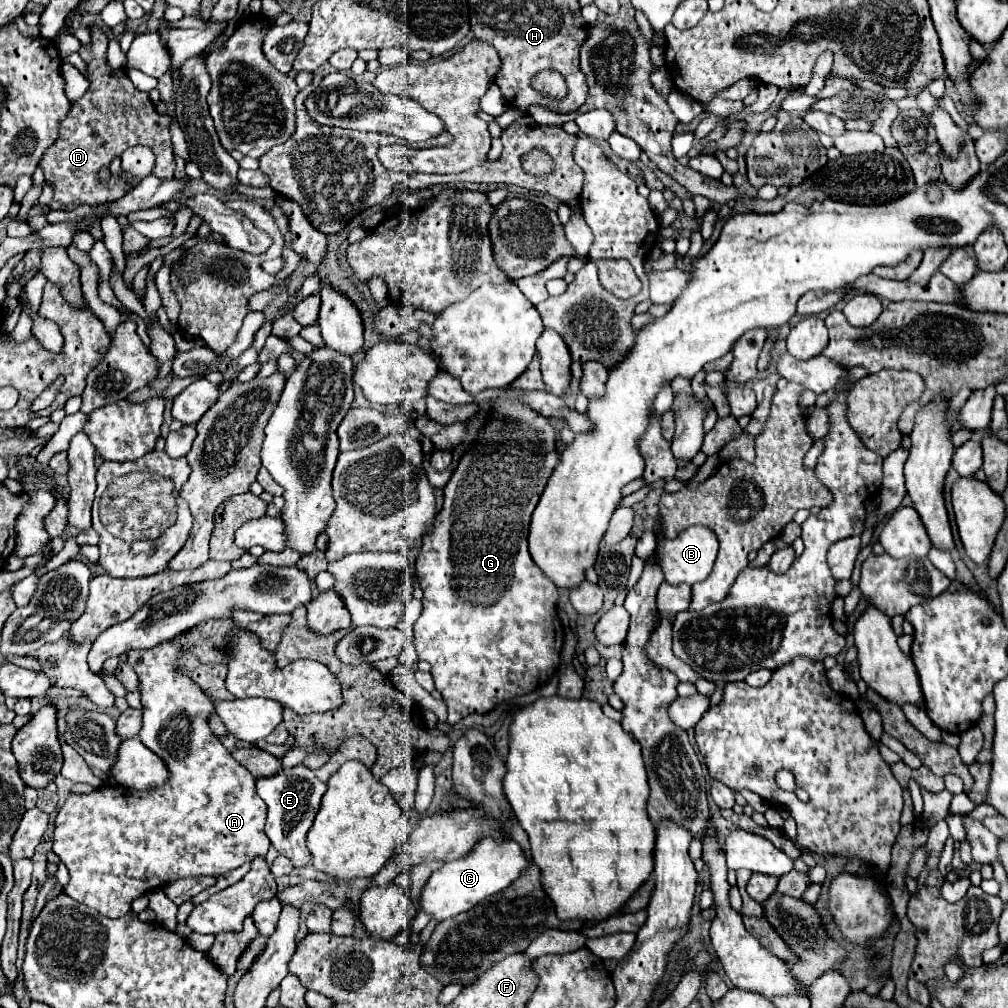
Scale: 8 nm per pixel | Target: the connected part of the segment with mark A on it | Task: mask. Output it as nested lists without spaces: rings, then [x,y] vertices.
[[[166,640],[150,650],[132,650],[126,658],[140,680],[138,690],[144,716],[138,736],[166,762],[170,770],[168,784],[141,792],[104,784],[90,794],[70,794],[56,816],[52,850],[70,870],[70,884],[64,886],[64,892],[108,918],[124,916],[134,898],[152,892],[162,884],[186,876],[218,878],[224,872],[250,862],[254,856],[266,856],[270,846],[268,836],[264,836],[264,802],[256,796],[252,774],[248,774],[248,770],[244,770],[212,734],[208,720],[216,714],[214,704],[204,696],[200,686],[178,668],[178,658],[184,652],[188,652],[184,646]]]

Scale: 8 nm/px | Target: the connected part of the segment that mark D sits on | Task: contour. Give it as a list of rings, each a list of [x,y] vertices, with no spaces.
[[[92,28],[92,46],[82,46],[78,52],[80,58],[86,62],[90,88],[80,100],[72,104],[66,118],[60,122],[60,132],[54,146],[48,152],[44,152],[40,160],[40,168],[46,176],[46,182],[54,184],[54,198],[64,206],[78,206],[82,202],[100,204],[124,196],[126,188],[116,178],[112,178],[108,184],[100,184],[96,174],[100,166],[108,166],[116,154],[122,154],[126,148],[136,144],[152,146],[156,154],[154,176],[174,176],[174,154],[168,132],[170,118],[160,116],[156,112],[148,94],[136,90],[124,70],[114,72],[106,64],[106,46],[106,34],[98,28]]]

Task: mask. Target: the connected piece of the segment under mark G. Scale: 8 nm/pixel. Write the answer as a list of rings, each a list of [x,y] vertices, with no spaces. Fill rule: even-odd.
[[[496,400],[478,444],[462,456],[444,488],[444,506],[434,530],[422,538],[416,576],[424,590],[424,608],[414,626],[414,646],[418,658],[432,664],[434,686],[448,706],[448,724],[458,724],[474,712],[490,712],[514,696],[532,692],[560,666],[564,628],[556,614],[558,588],[534,564],[526,544],[530,516],[558,464],[554,440],[556,434],[544,416],[528,406]]]

